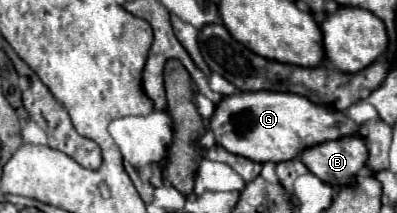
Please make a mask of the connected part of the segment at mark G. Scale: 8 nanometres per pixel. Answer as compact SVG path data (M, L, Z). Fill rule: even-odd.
M260 90L222 98L210 120L210 130L214 132L218 144L228 152L252 162L278 164L296 158L302 150L306 150L306 146L318 146L318 142L342 138L342 134L358 134L360 128L356 122L350 122L344 112L330 110L330 106L318 106L300 94Z

